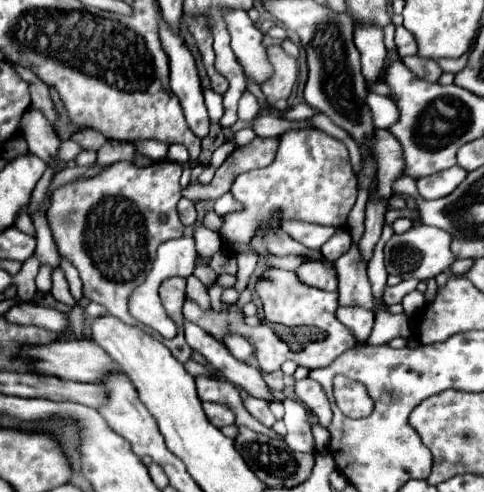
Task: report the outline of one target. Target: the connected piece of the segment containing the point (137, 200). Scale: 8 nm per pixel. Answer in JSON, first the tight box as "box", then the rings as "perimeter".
{"box":[46,161,184,325],"perimeter":[[[160,161],[150,167],[114,163],[92,179],[76,179],[54,189],[46,213],[60,255],[70,259],[80,273],[84,297],[96,301],[128,325],[136,325],[128,311],[130,293],[146,281],[156,259],[156,249],[164,241],[178,239],[184,225],[178,219],[180,163]]]}

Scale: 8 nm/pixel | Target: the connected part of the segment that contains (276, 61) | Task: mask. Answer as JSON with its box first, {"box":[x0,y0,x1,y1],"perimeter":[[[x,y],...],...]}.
{"box":[262,45,298,105],"perimeter":[[[270,45],[268,57],[274,65],[274,75],[270,81],[266,81],[262,85],[262,93],[268,99],[268,103],[274,105],[278,99],[290,97],[292,87],[294,87],[296,77],[298,77],[298,63],[280,45]]]}

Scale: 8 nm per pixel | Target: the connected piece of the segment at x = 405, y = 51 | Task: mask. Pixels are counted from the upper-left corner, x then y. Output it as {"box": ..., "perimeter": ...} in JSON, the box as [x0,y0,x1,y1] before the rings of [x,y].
{"box":[396,27,418,59],"perimeter":[[[396,27],[396,51],[398,51],[400,59],[404,59],[408,55],[416,55],[416,51],[418,51],[416,39],[404,27]]]}

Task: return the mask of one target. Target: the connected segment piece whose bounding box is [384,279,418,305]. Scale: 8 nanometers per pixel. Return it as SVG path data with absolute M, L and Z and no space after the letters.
M408 279L408 281L402 281L398 283L396 287L386 287L386 293L384 293L384 299L386 299L386 305L394 305L394 303L400 303L402 297L410 291L416 289L416 279Z

